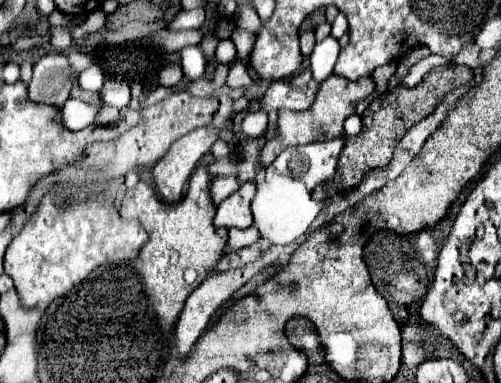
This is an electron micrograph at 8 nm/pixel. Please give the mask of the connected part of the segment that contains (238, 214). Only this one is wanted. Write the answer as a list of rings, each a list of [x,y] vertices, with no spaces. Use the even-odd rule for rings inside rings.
[[[245,181],[233,195],[229,195],[225,201],[217,205],[215,213],[215,227],[237,227],[237,229],[247,229],[253,225],[253,215],[251,215],[251,201],[255,195],[255,183]]]

